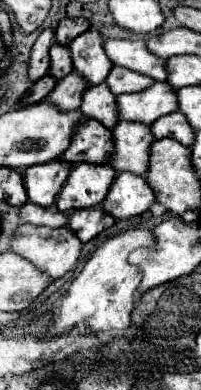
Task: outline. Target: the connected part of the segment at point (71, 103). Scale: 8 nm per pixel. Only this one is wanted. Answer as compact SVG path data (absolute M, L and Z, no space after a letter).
M71 72L69 76L61 78L57 82L57 86L53 88L53 92L47 94L45 102L53 104L55 108L59 108L61 112L71 112L71 110L77 110L79 104L81 104L81 94L83 90L87 88L89 84L79 78L75 72Z

